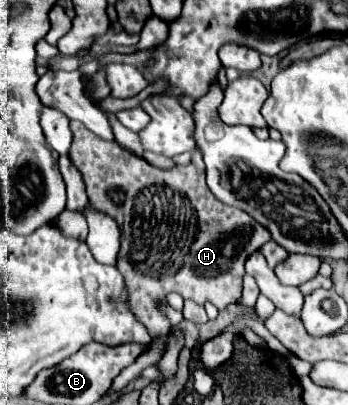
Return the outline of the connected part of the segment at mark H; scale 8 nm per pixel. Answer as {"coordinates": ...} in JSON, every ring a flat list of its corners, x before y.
{"coordinates":[[71,121,73,143,69,149,69,159,81,171,83,181,87,185,89,205,95,211,101,211,117,221,121,229,121,249,117,257,117,269,125,277,125,287,129,289,129,307,133,315,143,321,143,325,153,333,153,339,159,335,167,335,171,323,161,309,161,303,167,301,169,293,179,293,183,299,191,299,199,305,207,301,213,303,219,311,239,299,241,295,241,279,245,275,243,263,251,251,259,249,263,243,271,241,271,233,245,211,229,207,217,197,213,197,211,189,205,183,205,165,201,161,201,153,193,153,193,161,185,167,175,165,175,169,157,169,149,165,145,159,127,153,117,143,107,143,93,133,87,133,79,121]]}

